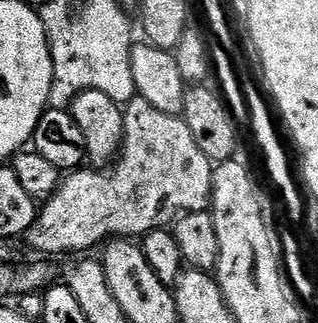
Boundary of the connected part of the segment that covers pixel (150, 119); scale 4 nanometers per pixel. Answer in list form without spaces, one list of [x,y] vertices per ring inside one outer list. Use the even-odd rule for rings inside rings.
[[[134,97],[130,103],[124,104],[123,110],[125,136],[115,162],[105,173],[109,175],[97,169],[77,169],[66,174],[56,193],[44,200],[37,212],[37,220],[25,232],[23,242],[31,250],[38,251],[41,254],[38,256],[69,255],[72,251],[89,253],[92,247],[100,248],[110,237],[143,237],[149,231],[158,230],[162,226],[161,218],[172,211],[188,213],[210,210],[214,164],[199,150],[199,145],[195,145],[195,137],[191,137],[191,129],[187,129],[184,118],[159,113],[159,109],[147,105],[147,101],[140,97]]]

